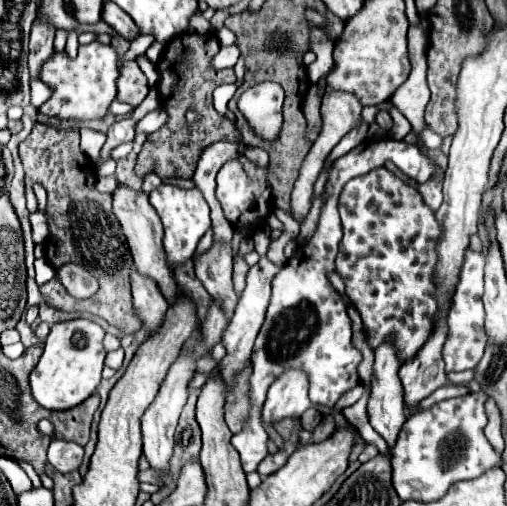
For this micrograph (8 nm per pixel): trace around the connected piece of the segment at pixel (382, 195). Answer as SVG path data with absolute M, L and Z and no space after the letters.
M386 167L350 179L344 185L344 191L340 195L340 217L342 217L344 237L336 259L336 273L346 283L346 297L356 305L364 321L364 327L370 337L368 339L370 347L376 349L388 335L392 335L398 359L404 363L422 349L434 327L432 319L438 305L434 299L432 275L438 259L436 245L442 227L436 221L434 211L422 203L418 189L400 181Z

